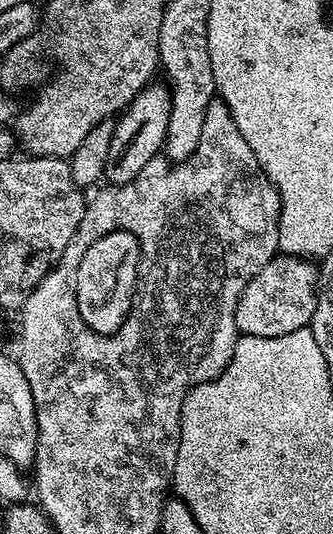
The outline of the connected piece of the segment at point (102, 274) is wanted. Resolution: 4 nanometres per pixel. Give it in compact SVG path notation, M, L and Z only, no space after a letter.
M114 228L104 233L97 245L82 253L73 278L84 323L100 335L113 335L122 327L133 305L143 252L137 236L125 228Z

